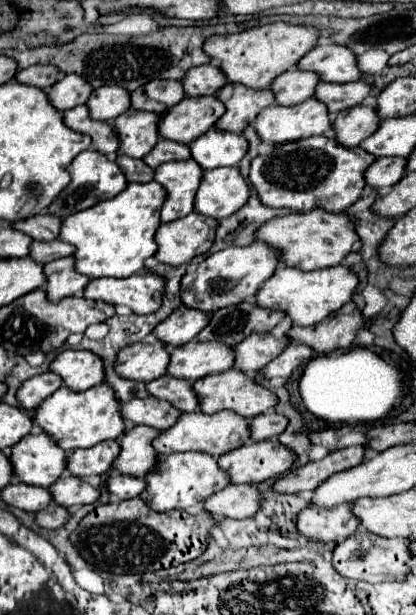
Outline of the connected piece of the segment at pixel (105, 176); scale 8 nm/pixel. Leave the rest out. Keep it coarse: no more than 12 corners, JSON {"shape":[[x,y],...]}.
{"shape":[[96,149],[72,161],[72,183],[50,205],[62,219],[128,185]]}

